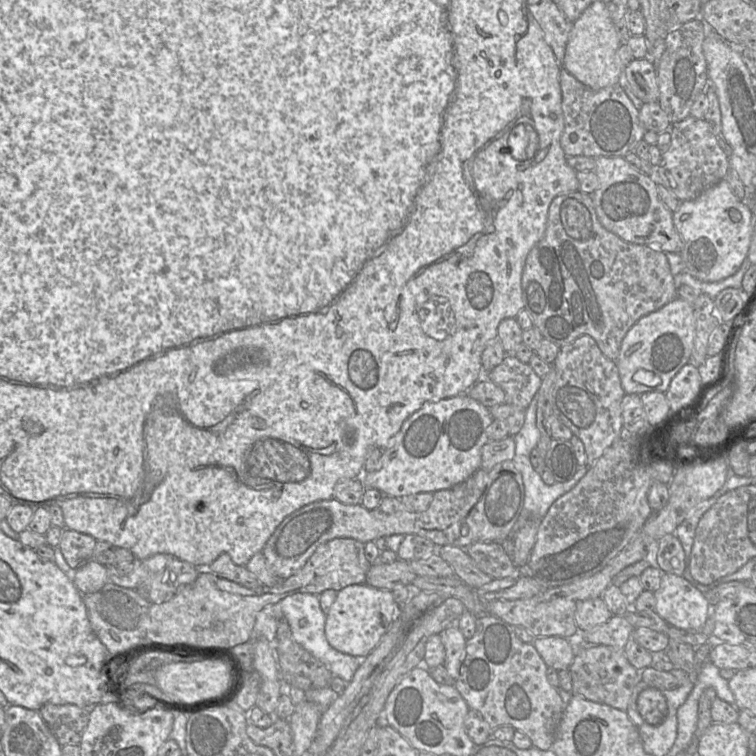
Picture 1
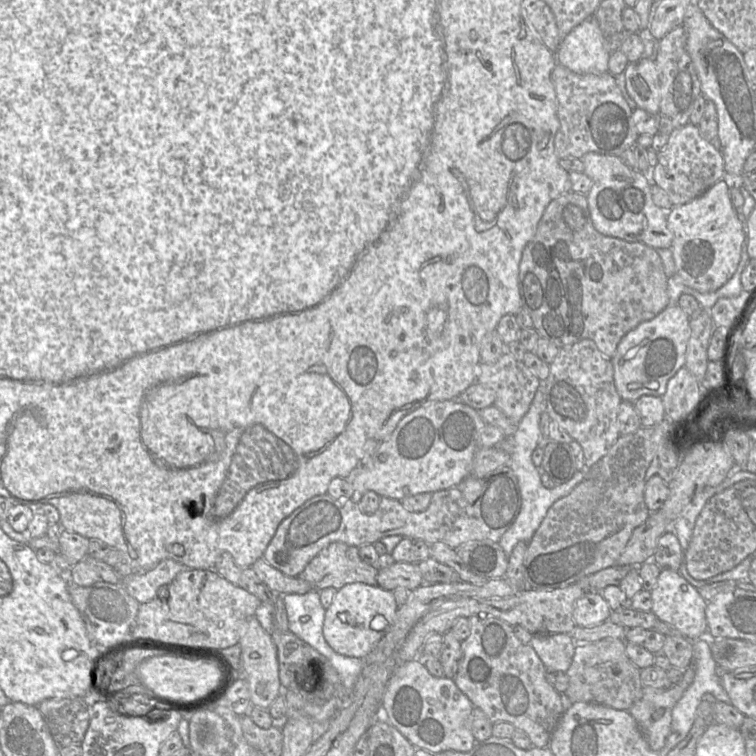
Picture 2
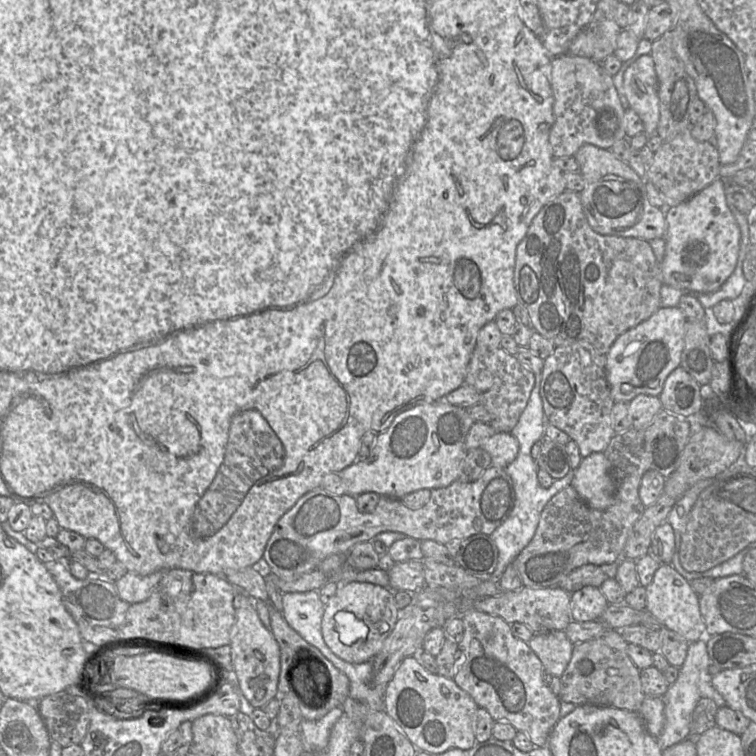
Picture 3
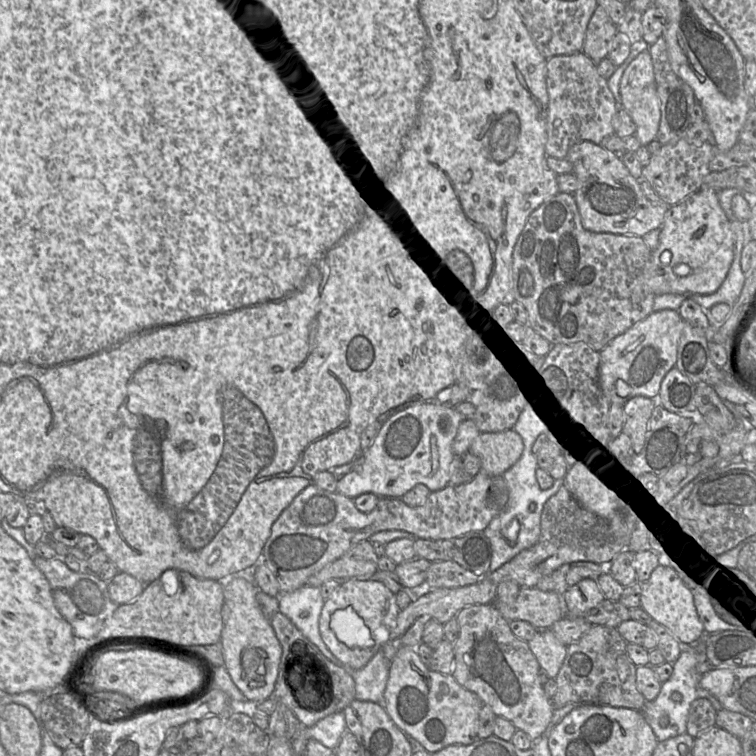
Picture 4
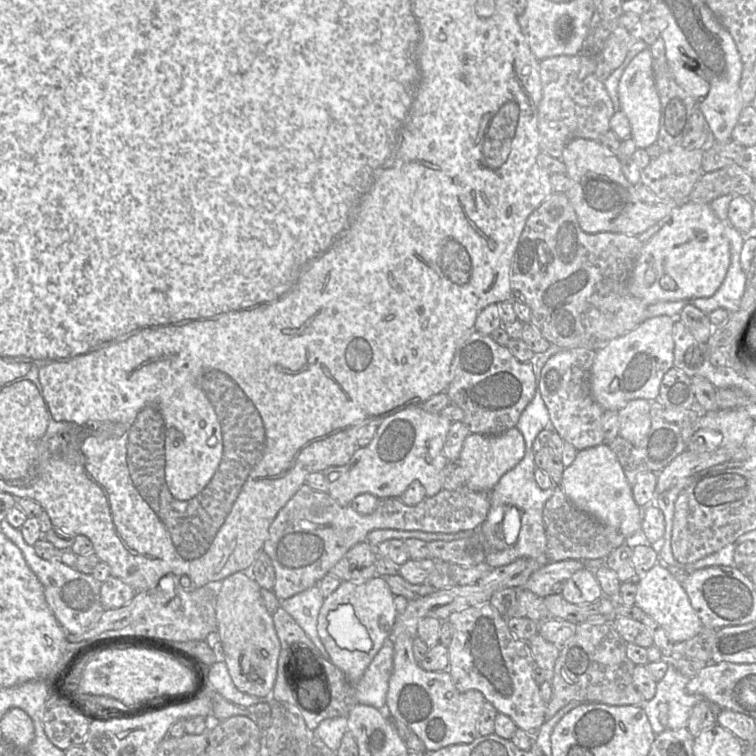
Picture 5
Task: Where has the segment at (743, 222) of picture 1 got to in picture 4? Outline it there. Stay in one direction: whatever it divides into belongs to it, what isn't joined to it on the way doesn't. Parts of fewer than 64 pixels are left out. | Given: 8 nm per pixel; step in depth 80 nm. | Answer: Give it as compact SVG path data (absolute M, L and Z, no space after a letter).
M700 188L678 204L669 206L661 225L658 246L651 252L644 268L644 283L655 295L686 292L711 294L723 283L733 258L734 234L719 203L718 192L711 188Z

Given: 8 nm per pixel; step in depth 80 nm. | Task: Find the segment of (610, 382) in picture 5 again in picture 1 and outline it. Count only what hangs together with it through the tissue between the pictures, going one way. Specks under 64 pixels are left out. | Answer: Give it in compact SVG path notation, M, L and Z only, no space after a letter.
M679 296L658 310L639 318L624 336L615 361L625 393L666 393L672 378L690 361L694 335L693 305Z

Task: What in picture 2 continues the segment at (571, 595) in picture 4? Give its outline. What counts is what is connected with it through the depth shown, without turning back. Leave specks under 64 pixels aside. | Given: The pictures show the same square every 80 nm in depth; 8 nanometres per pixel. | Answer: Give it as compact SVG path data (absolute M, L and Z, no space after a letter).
M587 591L574 605L573 620L576 626L592 627L607 621L610 613L601 592Z

